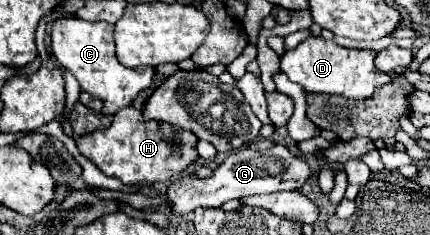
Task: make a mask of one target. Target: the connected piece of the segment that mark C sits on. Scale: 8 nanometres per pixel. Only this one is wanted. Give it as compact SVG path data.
M58 19L52 23L52 51L56 61L66 67L76 81L80 83L80 89L90 93L92 97L100 99L104 103L102 113L112 117L122 107L130 107L134 99L154 87L156 69L154 67L124 67L118 63L114 55L114 27L110 23L90 23L84 19Z

